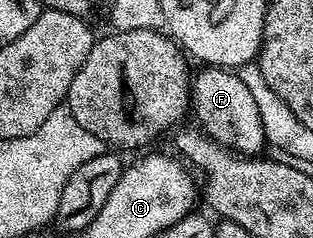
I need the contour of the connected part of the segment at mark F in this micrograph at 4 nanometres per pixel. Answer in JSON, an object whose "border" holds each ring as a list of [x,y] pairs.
{"border":[[[206,65],[200,69],[202,70],[197,70],[191,78],[191,106],[193,114],[196,113],[202,120],[203,130],[219,143],[228,145],[234,140],[237,150],[252,155],[259,154],[259,150],[265,148],[267,140],[260,121],[260,111],[248,85],[245,85],[237,72],[229,68]]]}

